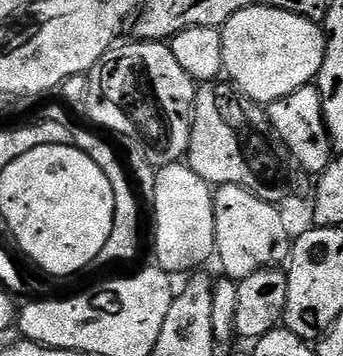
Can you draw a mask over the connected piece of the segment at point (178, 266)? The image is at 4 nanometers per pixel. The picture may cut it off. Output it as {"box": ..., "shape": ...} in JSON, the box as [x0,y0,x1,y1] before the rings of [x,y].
{"box":[152,163,216,274],"shape":[[[187,163],[171,164],[155,169],[156,181],[152,184],[152,220],[156,223],[156,237],[152,244],[156,247],[155,263],[163,272],[192,274],[208,259],[213,259],[216,251],[216,231],[214,230],[213,185],[208,184]]]}

